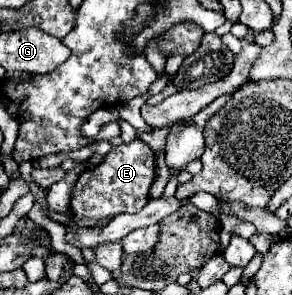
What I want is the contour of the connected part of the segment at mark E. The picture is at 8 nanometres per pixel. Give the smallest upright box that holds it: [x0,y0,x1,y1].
[70,140,156,220]

